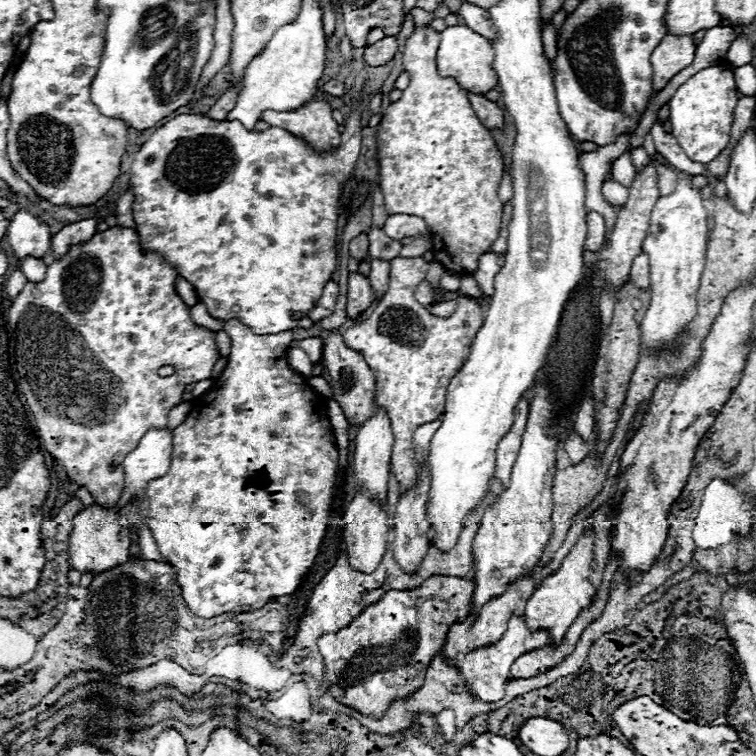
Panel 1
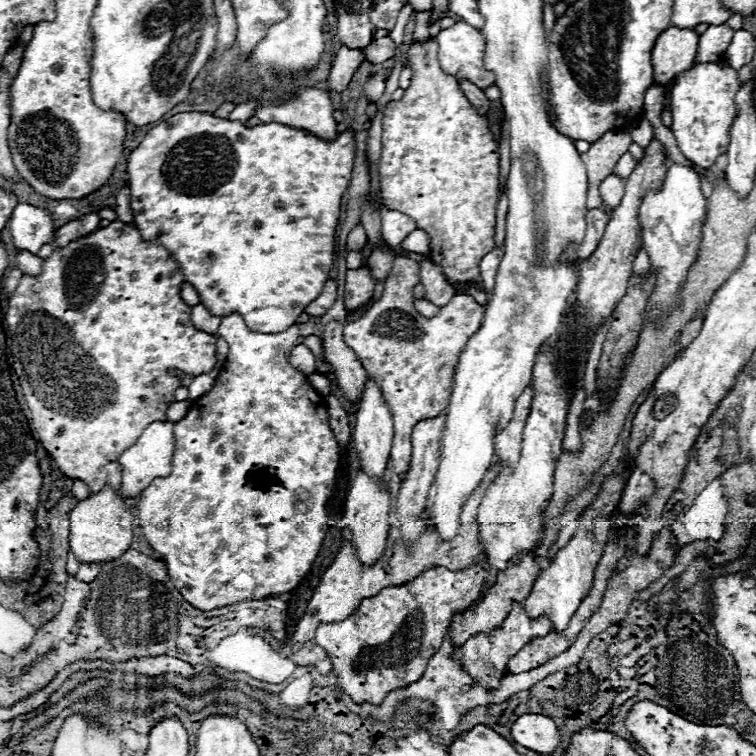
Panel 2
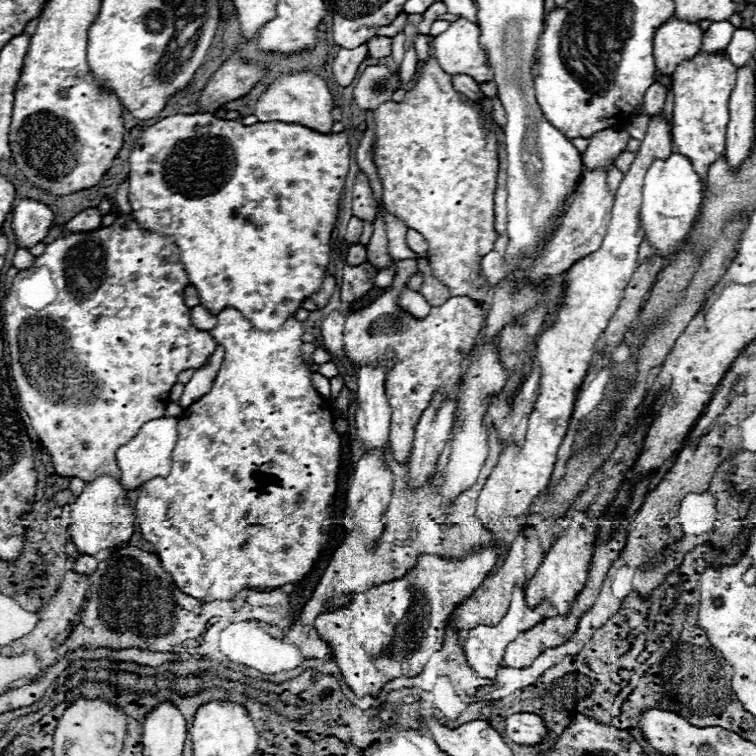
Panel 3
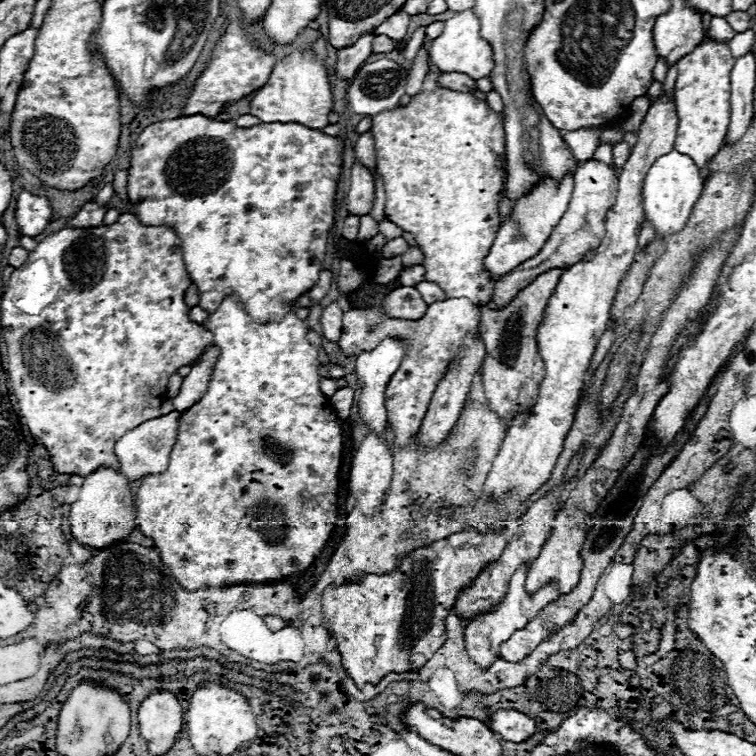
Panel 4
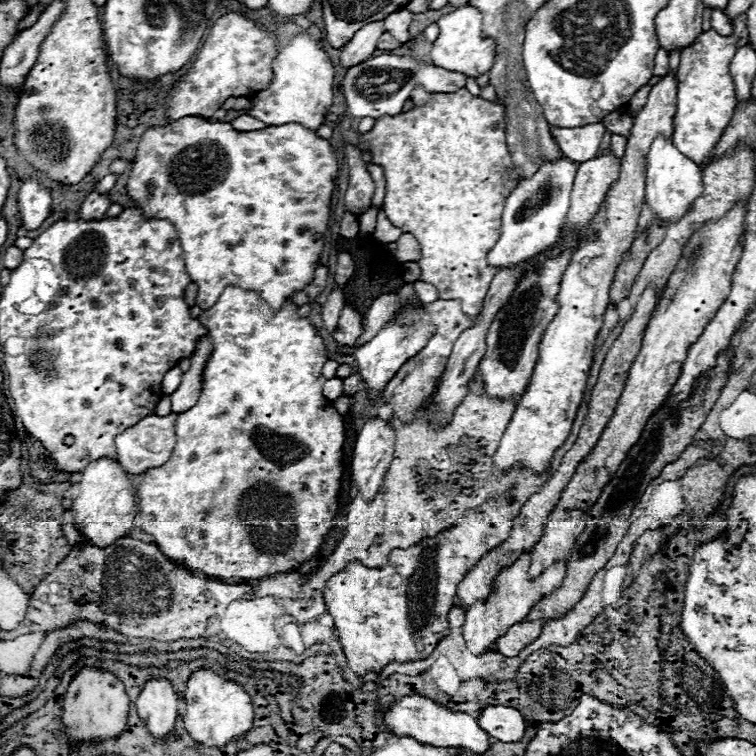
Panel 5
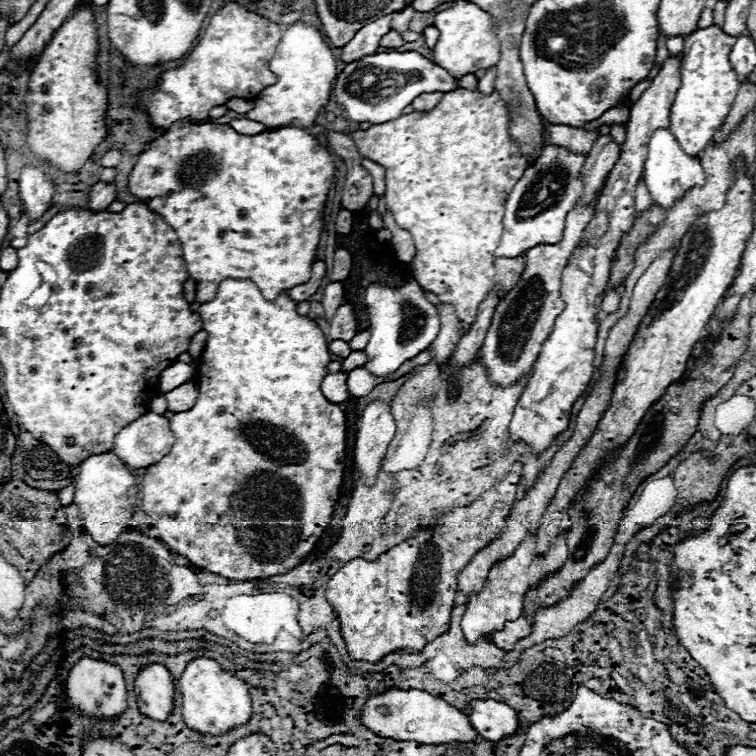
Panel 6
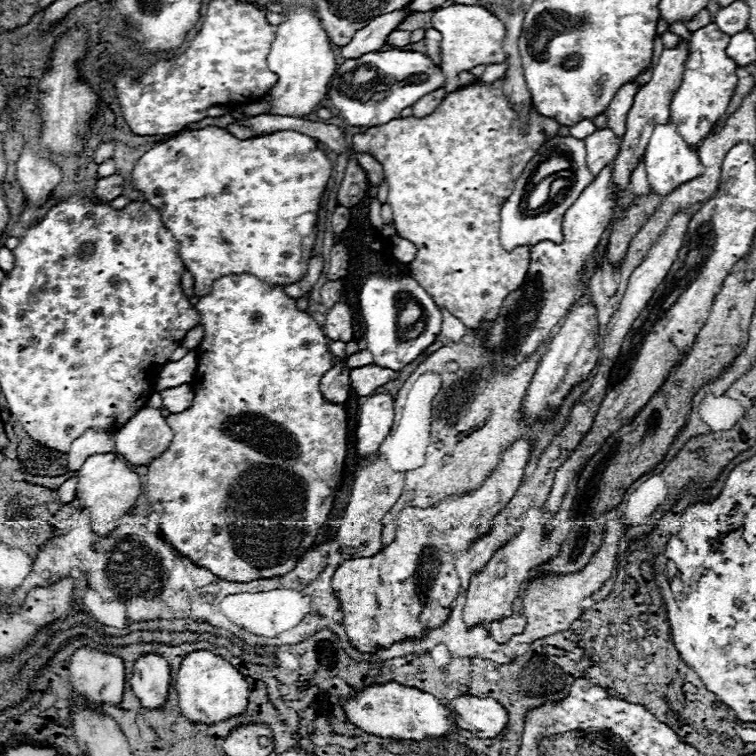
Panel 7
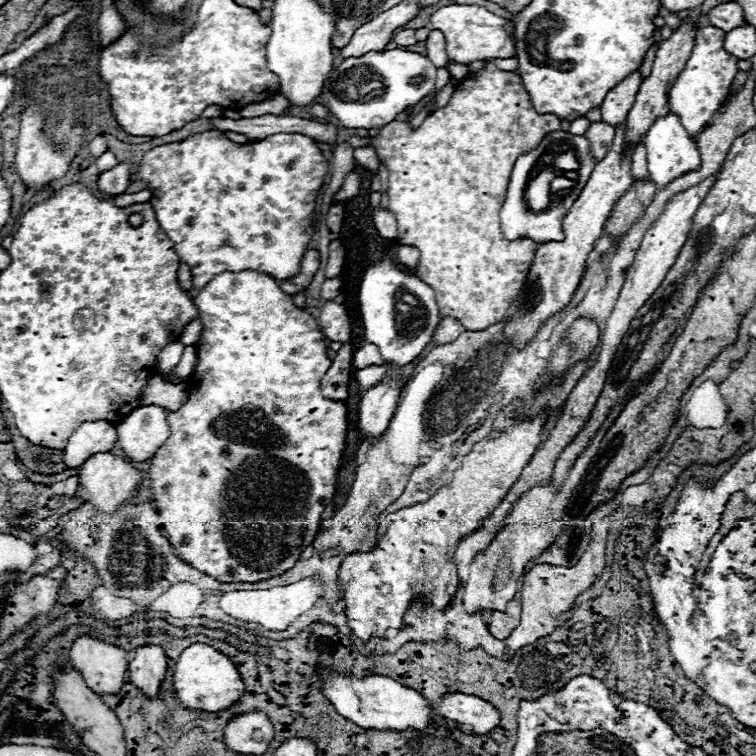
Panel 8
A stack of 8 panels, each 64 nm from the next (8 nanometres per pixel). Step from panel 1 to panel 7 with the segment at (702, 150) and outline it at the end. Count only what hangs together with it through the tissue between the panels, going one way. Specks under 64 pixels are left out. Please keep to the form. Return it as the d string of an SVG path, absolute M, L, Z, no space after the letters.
M681 22L672 24L668 30L684 38L690 50L684 64L686 70L684 70L682 86L676 90L670 102L670 120L676 124L684 142L690 148L698 148L700 142L712 132L718 118L726 112L730 98L734 96L734 88L738 84L738 76L736 76L738 66L726 54L730 36L724 34L714 22L695 32L689 32Z

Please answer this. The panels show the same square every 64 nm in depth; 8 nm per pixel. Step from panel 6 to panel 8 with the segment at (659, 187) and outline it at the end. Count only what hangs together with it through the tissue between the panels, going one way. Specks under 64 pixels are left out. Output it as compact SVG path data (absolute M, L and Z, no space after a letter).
M668 114L666 118L658 118L652 128L646 134L644 140L646 146L646 158L648 158L648 172L650 172L650 180L660 186L666 188L674 178L688 174L690 170L700 170L700 154L696 148L696 142L690 140L690 136L686 134L686 130L682 128L678 116Z

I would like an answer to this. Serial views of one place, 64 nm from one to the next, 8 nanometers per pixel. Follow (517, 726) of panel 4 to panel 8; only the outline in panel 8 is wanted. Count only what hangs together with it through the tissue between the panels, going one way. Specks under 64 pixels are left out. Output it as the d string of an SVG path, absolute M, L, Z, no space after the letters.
M446 694L438 714L466 734L488 734L500 724L500 712L486 700L472 694Z

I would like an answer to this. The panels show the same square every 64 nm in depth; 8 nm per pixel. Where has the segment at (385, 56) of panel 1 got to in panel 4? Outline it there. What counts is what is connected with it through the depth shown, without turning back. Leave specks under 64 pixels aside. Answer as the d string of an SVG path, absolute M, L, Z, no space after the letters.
M374 36L372 40L372 52L374 54L386 54L394 50L394 40L388 36Z

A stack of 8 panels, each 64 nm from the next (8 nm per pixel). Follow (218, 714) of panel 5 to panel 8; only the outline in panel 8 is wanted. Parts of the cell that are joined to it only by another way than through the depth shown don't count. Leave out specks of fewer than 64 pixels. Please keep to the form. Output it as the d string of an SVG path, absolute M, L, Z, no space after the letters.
M194 644L182 652L174 666L174 690L178 700L194 712L222 712L244 696L244 680L228 656L206 644Z

